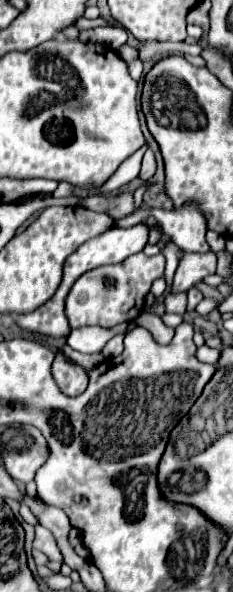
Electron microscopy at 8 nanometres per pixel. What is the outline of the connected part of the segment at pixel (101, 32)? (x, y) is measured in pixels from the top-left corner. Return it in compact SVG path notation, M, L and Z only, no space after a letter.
M96 27L96 29L84 29L80 33L80 41L90 41L90 43L102 43L110 49L118 49L128 41L128 33L116 27Z

